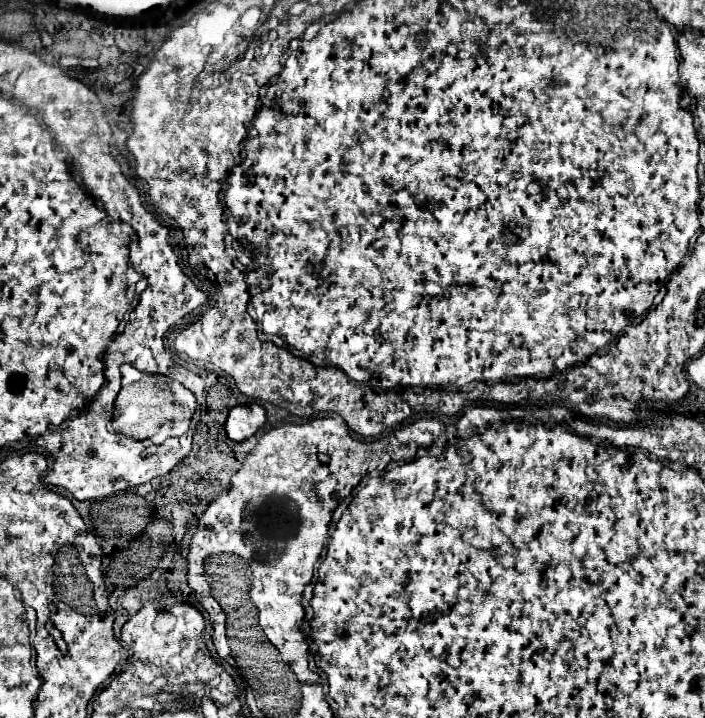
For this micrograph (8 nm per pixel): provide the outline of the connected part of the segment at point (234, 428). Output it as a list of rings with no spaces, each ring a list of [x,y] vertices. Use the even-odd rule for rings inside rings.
[[[257,403],[237,405],[229,411],[225,431],[233,441],[245,441],[253,437],[267,423],[267,411]]]

